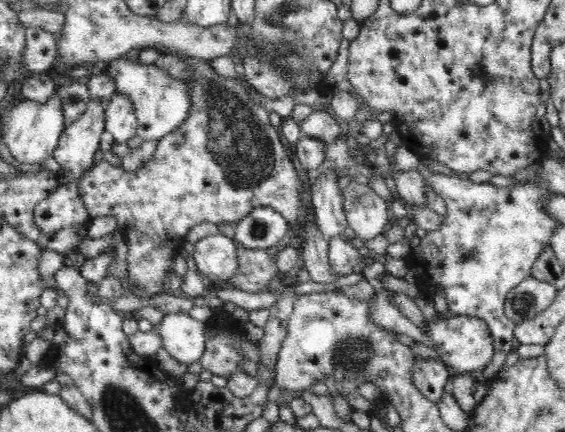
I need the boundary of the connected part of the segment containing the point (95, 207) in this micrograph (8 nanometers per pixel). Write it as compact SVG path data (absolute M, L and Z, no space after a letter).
M179 58L185 61L194 70L194 76L192 80L183 80L189 88L189 96L191 96L191 114L189 118L173 133L167 135L165 138L161 138L158 141L158 145L152 158L143 166L133 172L128 172L123 170L122 166L117 167L111 165L107 160L99 163L95 163L77 183L77 188L79 188L79 194L85 202L85 208L89 212L89 216L92 218L113 215L117 218L117 227L120 231L124 233L124 239L127 240L127 247L129 248L128 255L128 269L129 272L126 275L130 283L134 283L138 289L142 289L146 295L152 296L154 293L161 293L162 291L162 279L166 276L167 272L174 272L174 266L172 265L172 259L175 255L183 252L183 245L185 243L184 237L187 232L195 227L197 224L203 222L209 222L212 224L223 224L231 223L236 224L239 220L242 220L248 213L251 213L253 209L257 207L272 207L275 211L278 211L287 221L288 224L295 229L295 231L301 231L303 227L303 221L305 217L309 215L309 207L303 203L301 198L301 181L297 176L297 171L295 170L295 163L287 155L287 151L281 143L281 137L277 133L276 127L271 125L269 119L270 113L254 102L247 94L245 88L241 84L231 80L231 78L224 78L219 76L215 70L211 67L213 61L203 61L197 60L195 58Z

